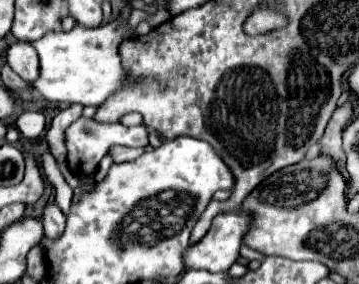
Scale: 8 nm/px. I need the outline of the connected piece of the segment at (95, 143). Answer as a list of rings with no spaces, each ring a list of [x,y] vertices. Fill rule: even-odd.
[[[81,117],[79,121],[75,121],[67,133],[65,133],[65,141],[67,141],[67,149],[69,149],[69,159],[67,159],[67,167],[73,175],[81,175],[81,177],[91,177],[97,171],[99,161],[103,159],[103,155],[113,147],[113,145],[125,145],[125,147],[145,147],[147,145],[147,131],[143,125],[139,127],[123,127],[121,123],[97,123],[93,119],[85,119]]]

